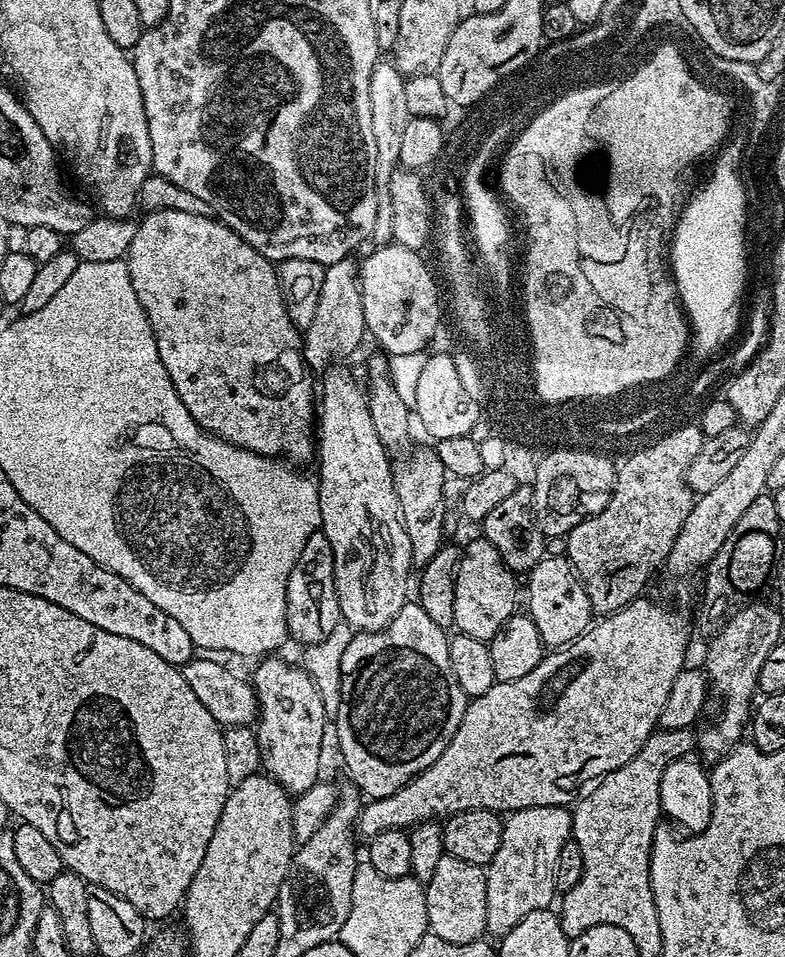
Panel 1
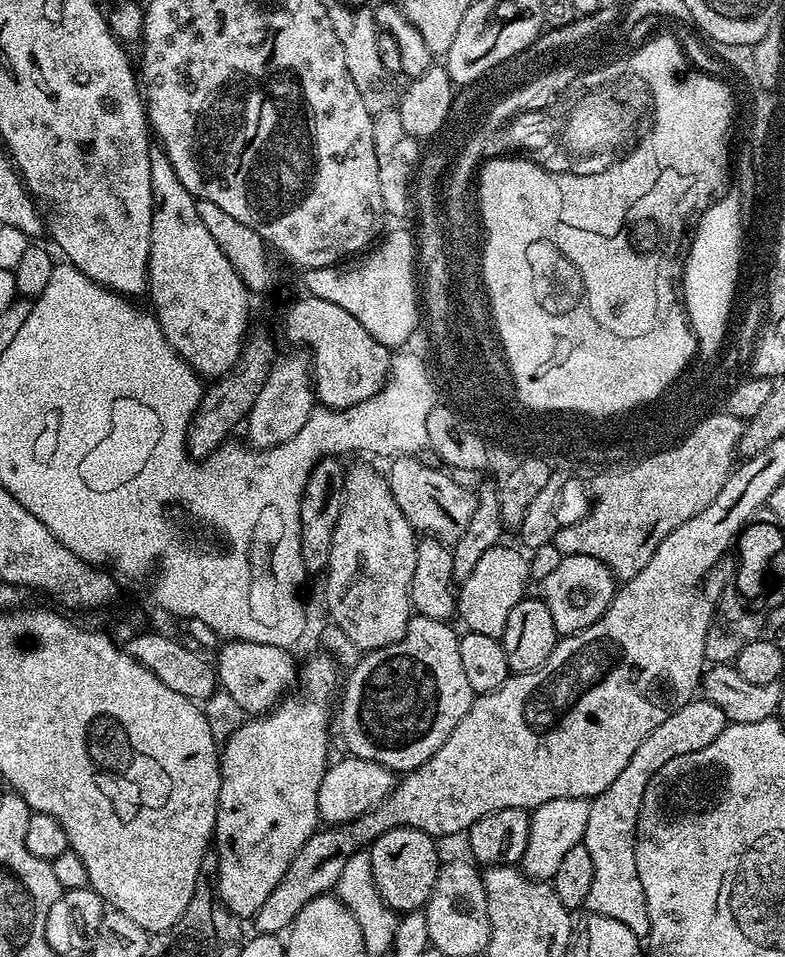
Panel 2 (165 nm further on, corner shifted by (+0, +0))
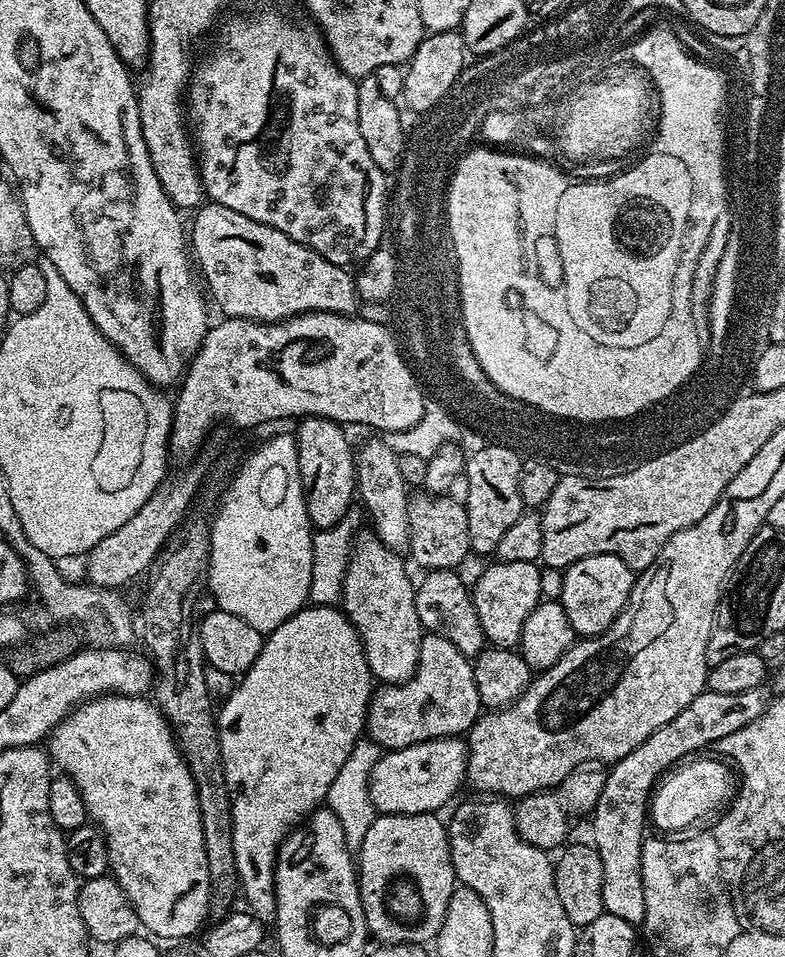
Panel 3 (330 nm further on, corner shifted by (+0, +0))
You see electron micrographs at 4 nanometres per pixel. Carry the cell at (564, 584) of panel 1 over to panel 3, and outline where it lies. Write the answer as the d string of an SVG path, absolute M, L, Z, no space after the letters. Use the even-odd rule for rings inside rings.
M594 554L563 569L563 574L559 602L566 610L566 618L570 618L570 626L580 638L601 636L618 618L630 598L634 583L632 568L614 554Z

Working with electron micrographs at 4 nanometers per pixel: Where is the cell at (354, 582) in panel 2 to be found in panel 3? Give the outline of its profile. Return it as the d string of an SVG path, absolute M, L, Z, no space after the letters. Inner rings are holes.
M374 534L361 535L352 546L348 569L345 570L342 610L348 615L348 621L356 628L366 654L373 677L384 684L404 684L414 674L418 666L418 654L422 629L418 622L416 609L416 589L414 580L408 577L409 565L399 551L384 545Z

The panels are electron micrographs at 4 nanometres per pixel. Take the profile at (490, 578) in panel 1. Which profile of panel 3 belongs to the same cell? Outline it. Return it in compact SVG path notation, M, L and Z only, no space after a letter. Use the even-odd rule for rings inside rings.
M533 561L492 562L492 565L471 585L474 610L478 610L478 622L482 622L484 639L493 648L515 649L522 638L522 626L530 618L530 610L540 603L540 568Z

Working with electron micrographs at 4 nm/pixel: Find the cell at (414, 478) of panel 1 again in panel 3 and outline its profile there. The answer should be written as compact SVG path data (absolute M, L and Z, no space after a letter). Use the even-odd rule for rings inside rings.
M433 568L423 573L424 581L415 585L418 622L425 633L446 638L446 642L454 642L454 646L458 646L463 656L475 658L484 651L486 641L469 585L464 585L460 574L450 568Z

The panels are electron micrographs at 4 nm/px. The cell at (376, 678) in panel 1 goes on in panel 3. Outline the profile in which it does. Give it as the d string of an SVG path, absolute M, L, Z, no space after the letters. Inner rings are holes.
M428 634L421 639L418 666L412 677L404 684L384 684L373 691L372 701L368 703L366 736L384 750L409 748L418 742L440 740L444 736L463 737L481 715L482 705L478 698L478 686L474 682L472 660L463 656L454 642Z

